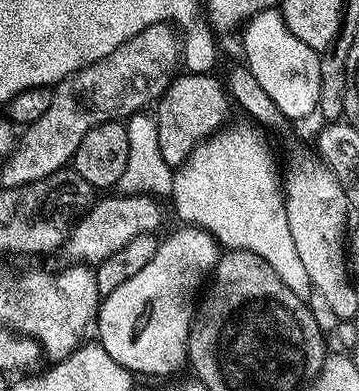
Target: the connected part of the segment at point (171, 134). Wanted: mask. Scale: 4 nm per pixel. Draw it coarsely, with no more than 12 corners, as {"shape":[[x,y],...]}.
{"shape":[[217,75],[174,77],[157,101],[160,155],[185,163],[227,123]]}

